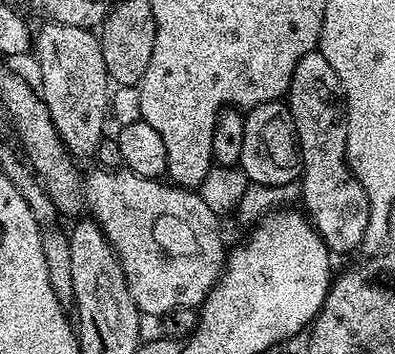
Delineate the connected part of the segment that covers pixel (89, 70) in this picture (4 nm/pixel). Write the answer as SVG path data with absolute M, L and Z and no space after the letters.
M47 20L42 25L40 29L37 28L34 37L34 55L38 57L42 85L42 89L40 88L41 99L69 154L77 160L93 158L104 138L104 125L110 111L110 80L103 60L99 36L89 28L62 25L52 20Z

